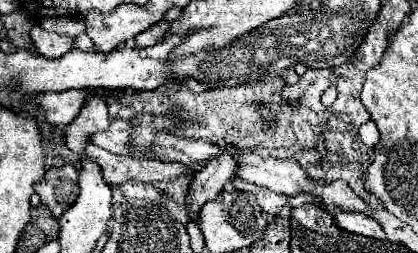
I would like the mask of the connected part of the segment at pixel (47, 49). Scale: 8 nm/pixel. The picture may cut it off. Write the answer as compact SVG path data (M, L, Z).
M33 25L31 37L33 37L37 53L41 53L43 57L51 57L51 59L57 59L57 57L65 55L67 51L71 51L73 41L75 41L75 37L59 35L59 33L49 33L49 31L41 29L39 25Z

